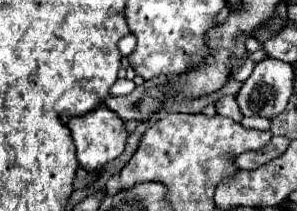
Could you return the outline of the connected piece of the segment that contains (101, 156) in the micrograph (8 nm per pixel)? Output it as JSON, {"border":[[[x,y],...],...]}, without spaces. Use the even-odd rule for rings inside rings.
{"border":[[[105,105],[95,107],[95,111],[89,111],[87,115],[79,115],[79,117],[61,117],[63,123],[69,127],[75,147],[77,147],[77,159],[79,165],[85,171],[95,171],[105,167],[109,161],[117,159],[123,149],[125,149],[125,139],[127,139],[127,131],[123,127],[123,121],[119,119],[119,115],[115,115],[111,109],[107,109]]]}

